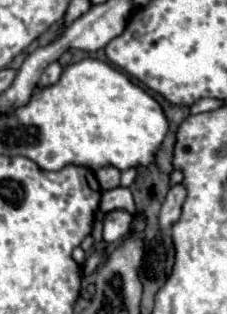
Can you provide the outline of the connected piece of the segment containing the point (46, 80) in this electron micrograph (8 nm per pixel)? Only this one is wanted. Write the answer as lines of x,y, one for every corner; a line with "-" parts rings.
54,61
54,63
50,63
50,65
46,67
46,71
42,73
42,77
40,77
38,85
40,85
40,87
54,85
54,83
60,79
60,75
62,75
62,65
60,65
58,61

